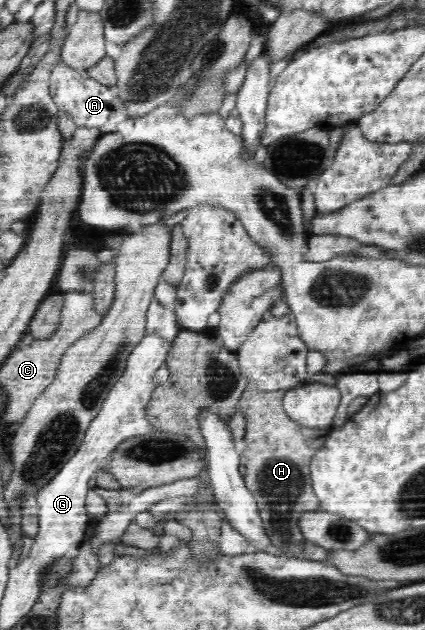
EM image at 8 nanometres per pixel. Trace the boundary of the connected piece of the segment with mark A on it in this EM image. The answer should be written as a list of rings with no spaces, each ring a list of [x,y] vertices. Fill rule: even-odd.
[[[60,61],[58,65],[54,65],[50,81],[49,94],[52,96],[57,109],[67,111],[78,126],[99,128],[102,134],[114,133],[118,129],[118,124],[129,118],[125,115],[121,101],[112,93],[110,86],[102,85],[102,83],[92,79],[86,70],[72,69]]]

